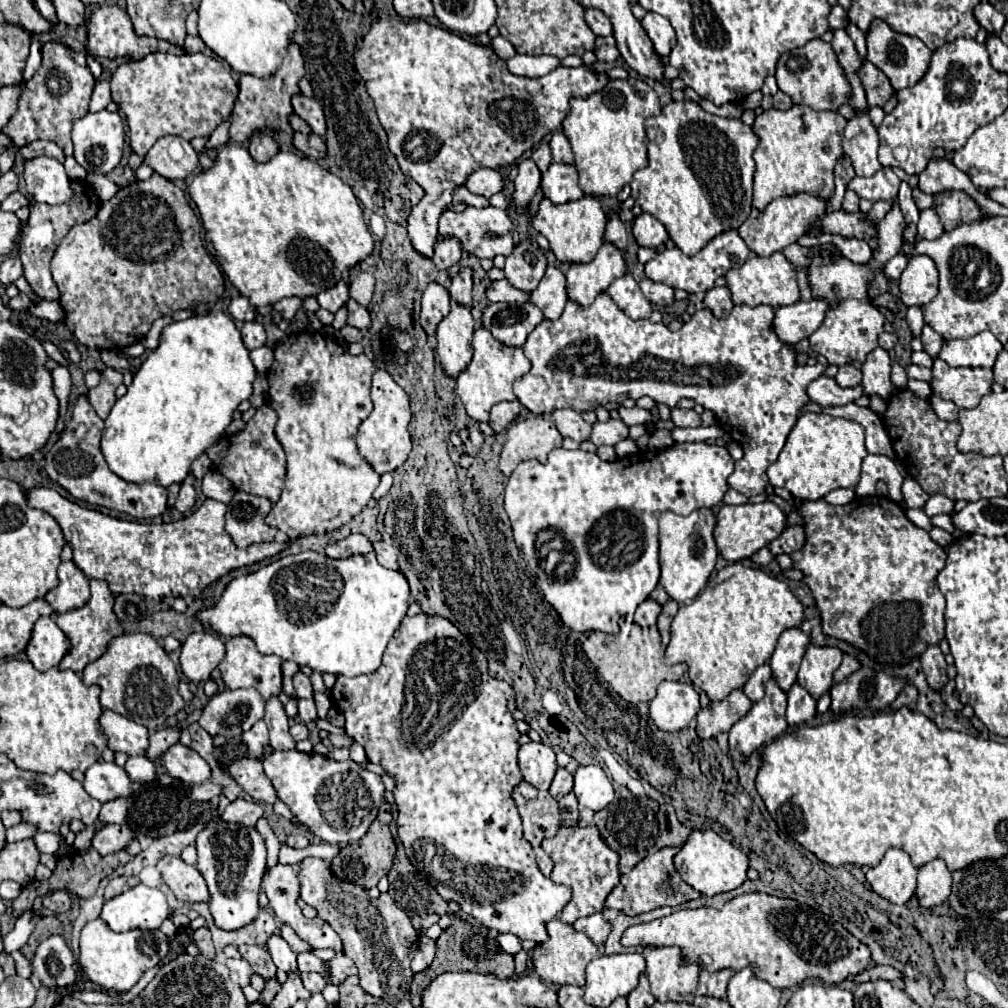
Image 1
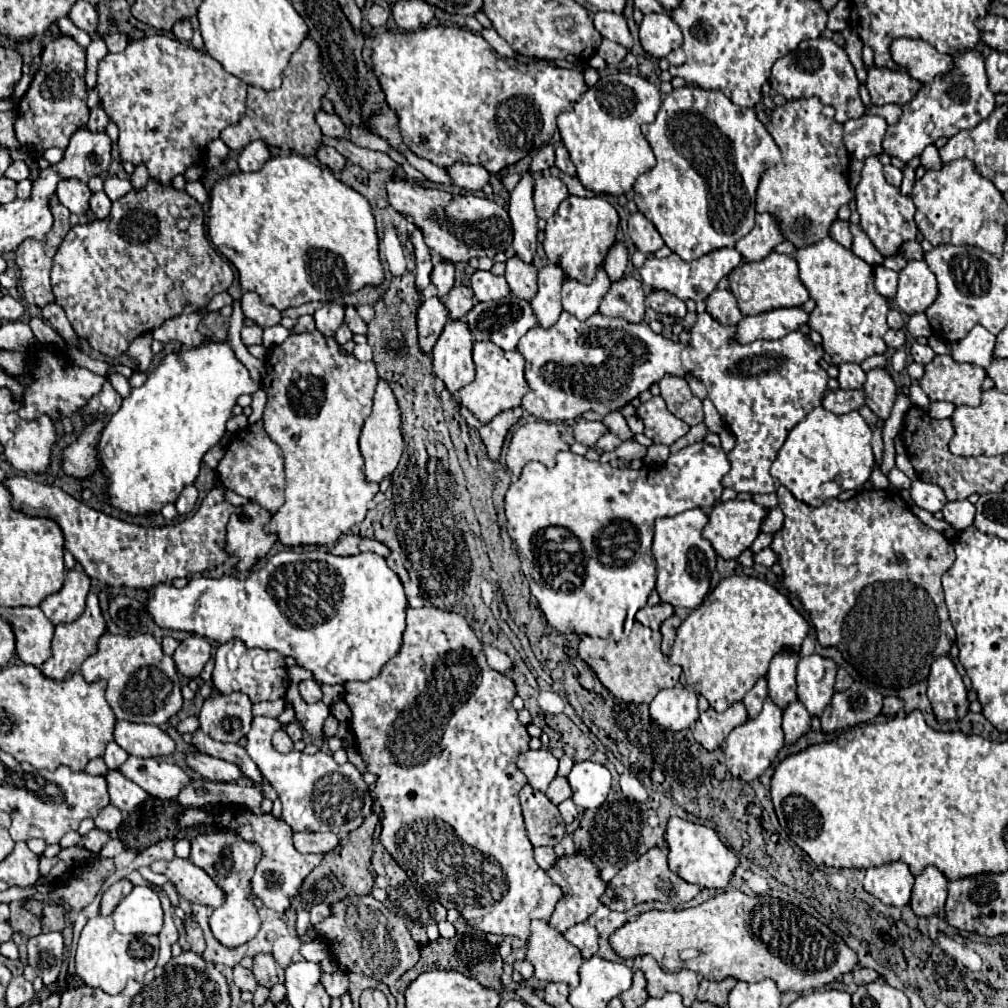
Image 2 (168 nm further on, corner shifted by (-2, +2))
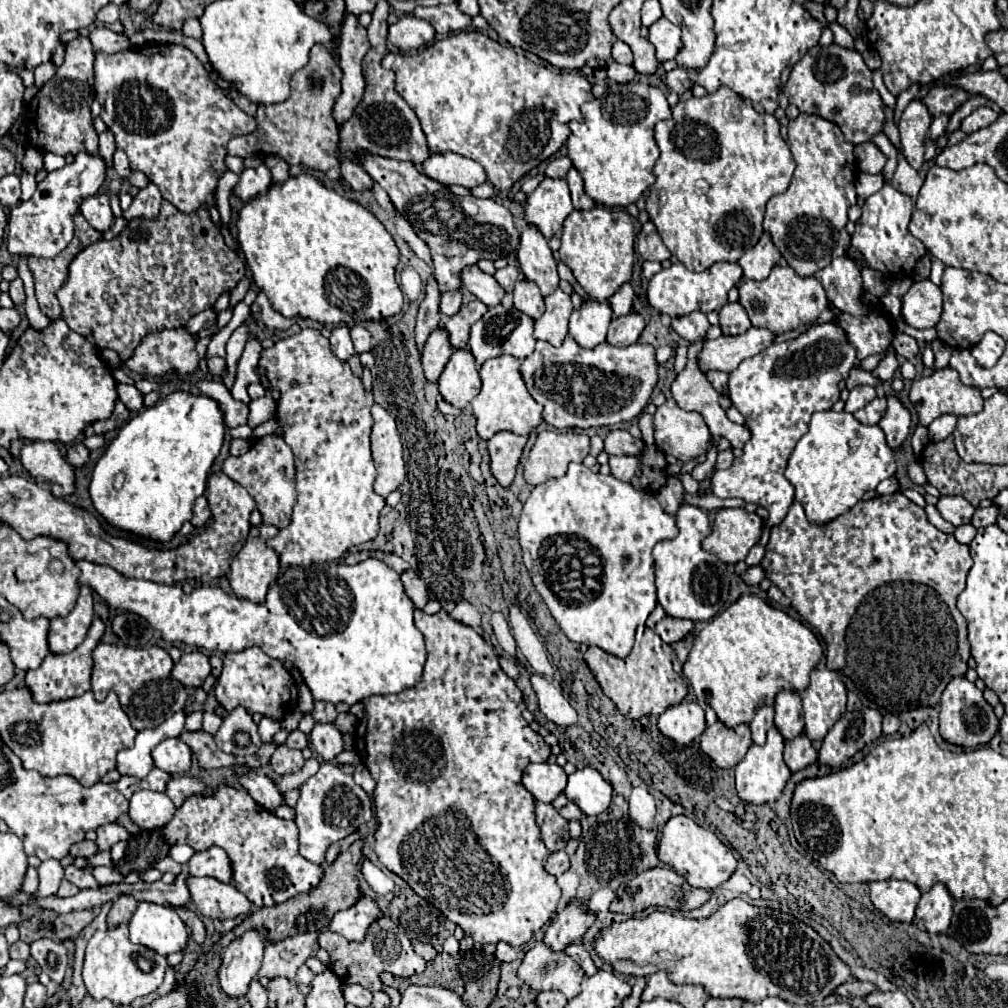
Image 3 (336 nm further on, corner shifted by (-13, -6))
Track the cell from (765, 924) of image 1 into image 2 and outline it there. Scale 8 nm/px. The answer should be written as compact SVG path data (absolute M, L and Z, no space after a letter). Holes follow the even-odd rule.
M725 890L689 910L643 912L617 928L609 936L609 944L623 960L653 956L665 972L689 968L711 982L729 976L741 982L771 978L781 992L823 988L857 966L857 954L817 918L789 902L771 896L747 896L739 890ZM681 952L697 954L685 958L679 956Z

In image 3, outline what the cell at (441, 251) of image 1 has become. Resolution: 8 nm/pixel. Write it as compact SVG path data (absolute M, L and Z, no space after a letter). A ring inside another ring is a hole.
M450 290L450 292L442 294L440 312L444 316L454 316L460 310L460 304L462 304L462 292L460 290Z

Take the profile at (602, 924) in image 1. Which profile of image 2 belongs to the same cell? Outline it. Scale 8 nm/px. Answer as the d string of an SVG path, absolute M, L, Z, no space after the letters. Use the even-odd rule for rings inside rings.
M581 922L581 924L571 926L563 936L567 942L571 942L573 946L577 946L581 950L583 958L591 958L597 954L597 948L599 948L597 930L589 922Z

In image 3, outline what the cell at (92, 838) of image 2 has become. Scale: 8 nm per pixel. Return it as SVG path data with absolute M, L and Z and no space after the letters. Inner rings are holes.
M82 840L82 842L78 842L78 844L74 844L74 846L70 848L70 854L72 854L74 858L78 858L78 856L90 858L90 856L98 854L98 846L96 846L96 842L92 842L92 840Z

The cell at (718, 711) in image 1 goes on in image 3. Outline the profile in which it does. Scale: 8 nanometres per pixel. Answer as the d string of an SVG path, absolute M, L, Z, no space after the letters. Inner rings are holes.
M718 720L704 730L700 746L720 768L732 768L752 746L750 726L740 724L736 728L728 728Z

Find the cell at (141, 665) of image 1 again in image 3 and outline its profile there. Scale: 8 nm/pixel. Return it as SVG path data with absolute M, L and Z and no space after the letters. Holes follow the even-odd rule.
M98 644L92 656L94 656L92 692L96 700L102 702L110 690L116 690L124 712L132 720L134 730L156 728L172 714L184 710L188 692L178 680L172 678L174 662L170 654L160 646L130 648L118 644Z

